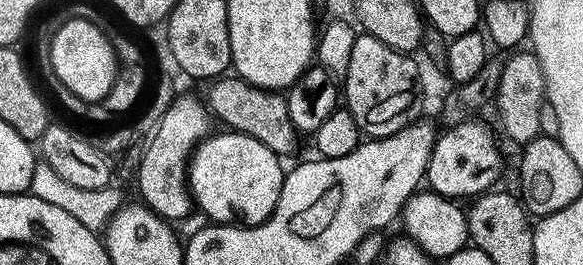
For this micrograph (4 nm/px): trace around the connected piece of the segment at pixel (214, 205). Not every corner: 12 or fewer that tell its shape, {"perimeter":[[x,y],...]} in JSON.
{"perimeter":[[230,129],[189,160],[194,206],[219,225],[275,211],[285,167]]}

